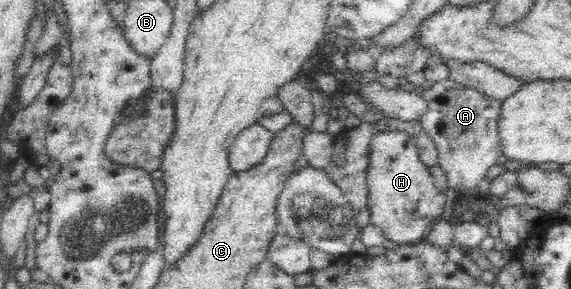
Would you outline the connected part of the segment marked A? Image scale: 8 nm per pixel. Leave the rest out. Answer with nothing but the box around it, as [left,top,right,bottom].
[420,80,502,195]

